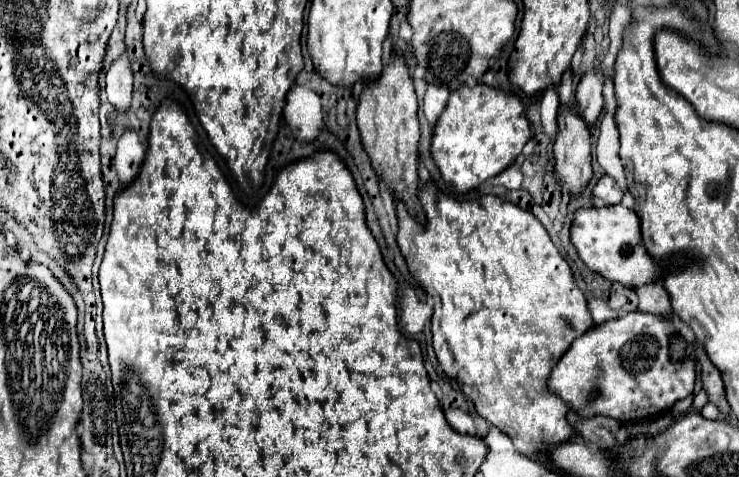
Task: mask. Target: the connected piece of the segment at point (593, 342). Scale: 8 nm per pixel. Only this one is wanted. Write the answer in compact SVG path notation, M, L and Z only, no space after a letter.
M639 311L595 325L571 343L569 351L553 367L547 387L587 419L595 415L613 417L621 423L653 419L669 411L675 401L691 395L695 385L691 357L679 363L671 361L669 337L675 331L671 321Z

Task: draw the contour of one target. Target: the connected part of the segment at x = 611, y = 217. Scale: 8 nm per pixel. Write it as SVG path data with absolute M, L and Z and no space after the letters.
M623 205L577 209L571 223L571 243L591 271L619 281L625 287L641 287L663 275L663 269L647 255L645 247L641 247L639 217Z

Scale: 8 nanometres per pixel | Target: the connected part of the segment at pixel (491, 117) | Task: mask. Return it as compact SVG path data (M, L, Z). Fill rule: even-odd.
M477 83L473 89L461 87L451 93L435 125L431 153L445 185L455 193L467 193L515 163L529 139L531 123L521 99L485 83Z

